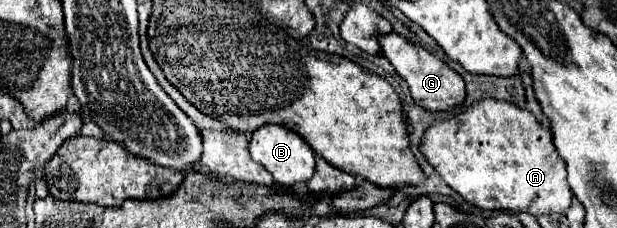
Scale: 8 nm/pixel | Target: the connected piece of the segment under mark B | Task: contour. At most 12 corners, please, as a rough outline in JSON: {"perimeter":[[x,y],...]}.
{"perimeter":[[264,124],[250,156],[276,184],[310,180],[310,144],[282,124]]}

